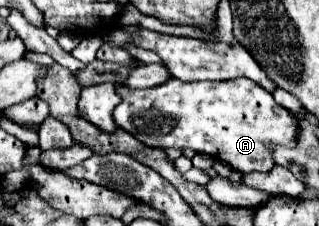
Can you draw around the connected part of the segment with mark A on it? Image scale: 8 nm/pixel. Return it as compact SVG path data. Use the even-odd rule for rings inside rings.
M171 77L163 85L157 85L151 89L129 89L129 87L117 85L117 93L121 95L123 101L115 107L113 119L121 129L141 139L141 143L149 147L163 147L163 149L191 147L197 153L205 153L217 161L225 161L227 165L231 165L235 171L241 171L241 173L271 171L275 167L273 147L293 145L299 135L297 117L291 111L277 105L271 93L267 93L263 87L259 87L257 83L245 77L231 79L231 81L195 81L195 83L183 83Z

